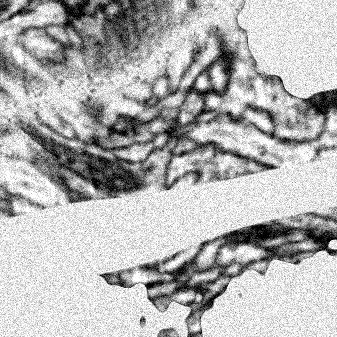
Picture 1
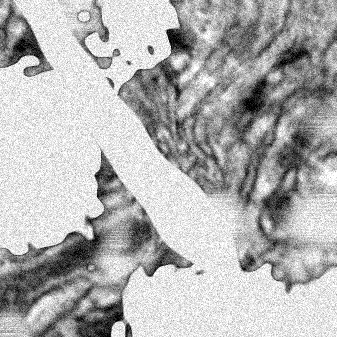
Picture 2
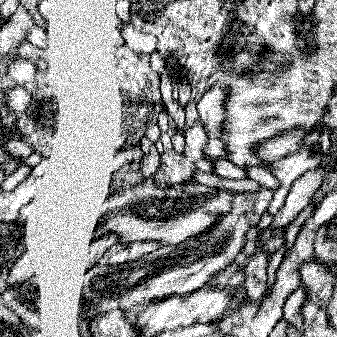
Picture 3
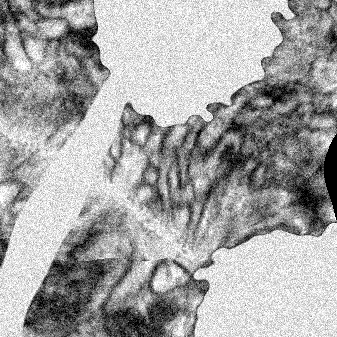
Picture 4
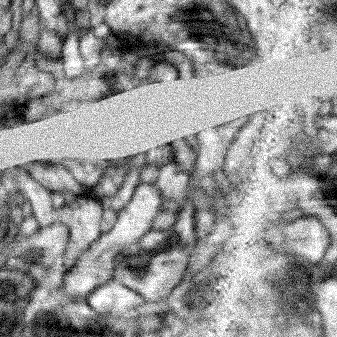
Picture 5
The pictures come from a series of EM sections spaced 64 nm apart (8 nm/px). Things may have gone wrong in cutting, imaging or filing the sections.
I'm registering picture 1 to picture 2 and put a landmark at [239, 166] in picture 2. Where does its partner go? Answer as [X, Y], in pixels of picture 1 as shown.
[189, 270]

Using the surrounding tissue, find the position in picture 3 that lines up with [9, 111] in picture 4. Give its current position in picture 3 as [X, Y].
[40, 122]

